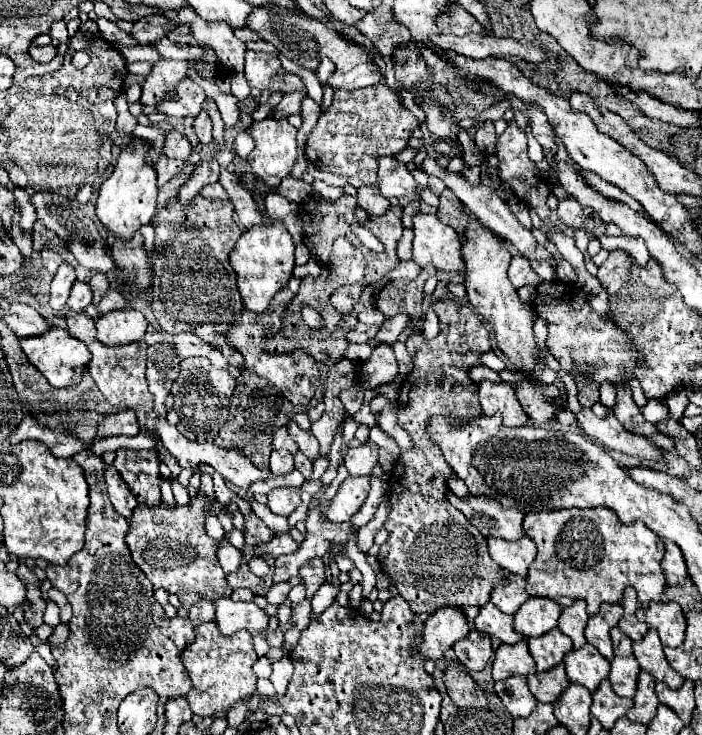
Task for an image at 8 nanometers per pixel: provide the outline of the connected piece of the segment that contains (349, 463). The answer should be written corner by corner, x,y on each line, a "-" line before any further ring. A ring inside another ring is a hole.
365,444
359,448
349,448
345,454
345,468
351,476
371,476
371,470
377,466
379,456

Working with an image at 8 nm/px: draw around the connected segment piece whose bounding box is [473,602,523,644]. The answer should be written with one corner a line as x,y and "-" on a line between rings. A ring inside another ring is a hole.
487,602
485,606
479,608
479,614
475,618
475,628
499,638
503,644
517,644
523,636
513,630
513,616
503,614
497,606

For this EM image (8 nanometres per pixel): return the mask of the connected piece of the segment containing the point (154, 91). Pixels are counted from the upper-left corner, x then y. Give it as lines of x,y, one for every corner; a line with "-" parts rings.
161,58
159,62
153,64
151,74
143,82
141,104
143,106
155,106
159,102
159,98
165,96
167,88
175,86
177,82
181,82
185,78
187,78
187,62

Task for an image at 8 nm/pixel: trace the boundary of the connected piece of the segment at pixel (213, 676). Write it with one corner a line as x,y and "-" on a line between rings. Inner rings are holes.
203,622
199,628
195,628
195,640
193,644
187,646
181,658
193,682
187,694
193,714
199,714
203,718
207,716
221,718
229,712
229,708
235,702
255,692
257,676
253,674
251,666
257,662
257,652
253,648
253,638
247,630
239,630
231,636
223,636
217,630
215,622

